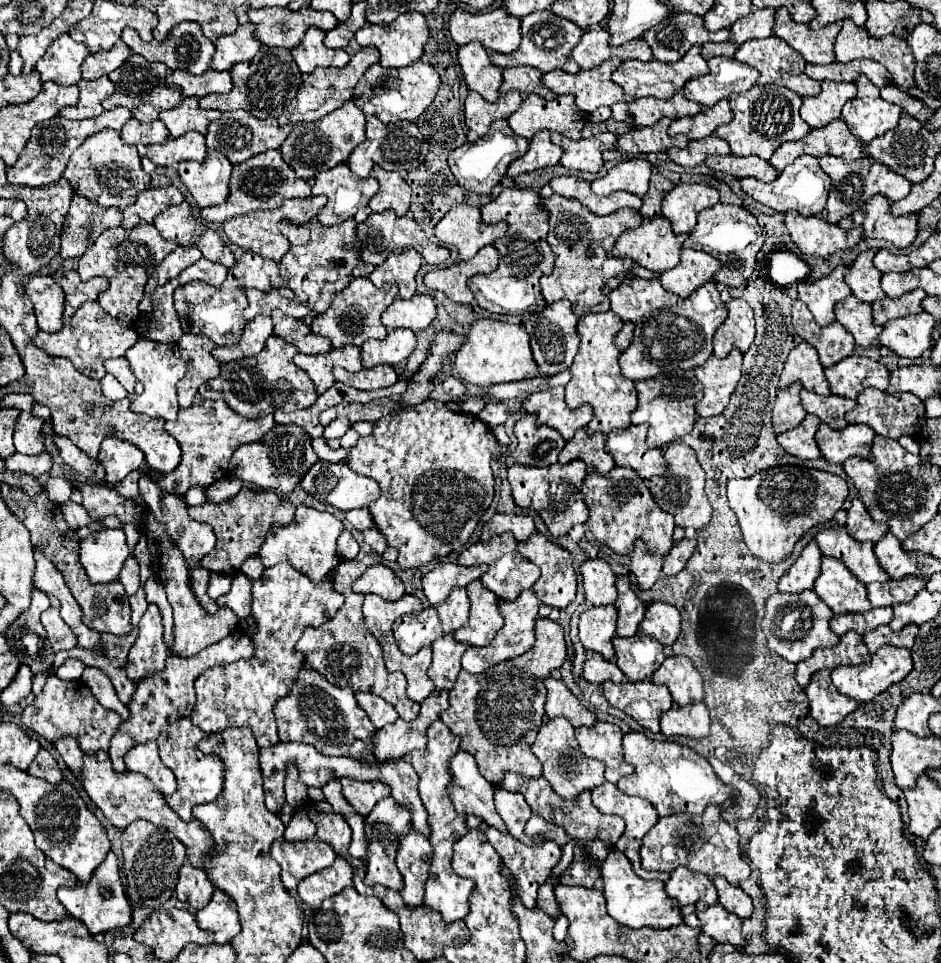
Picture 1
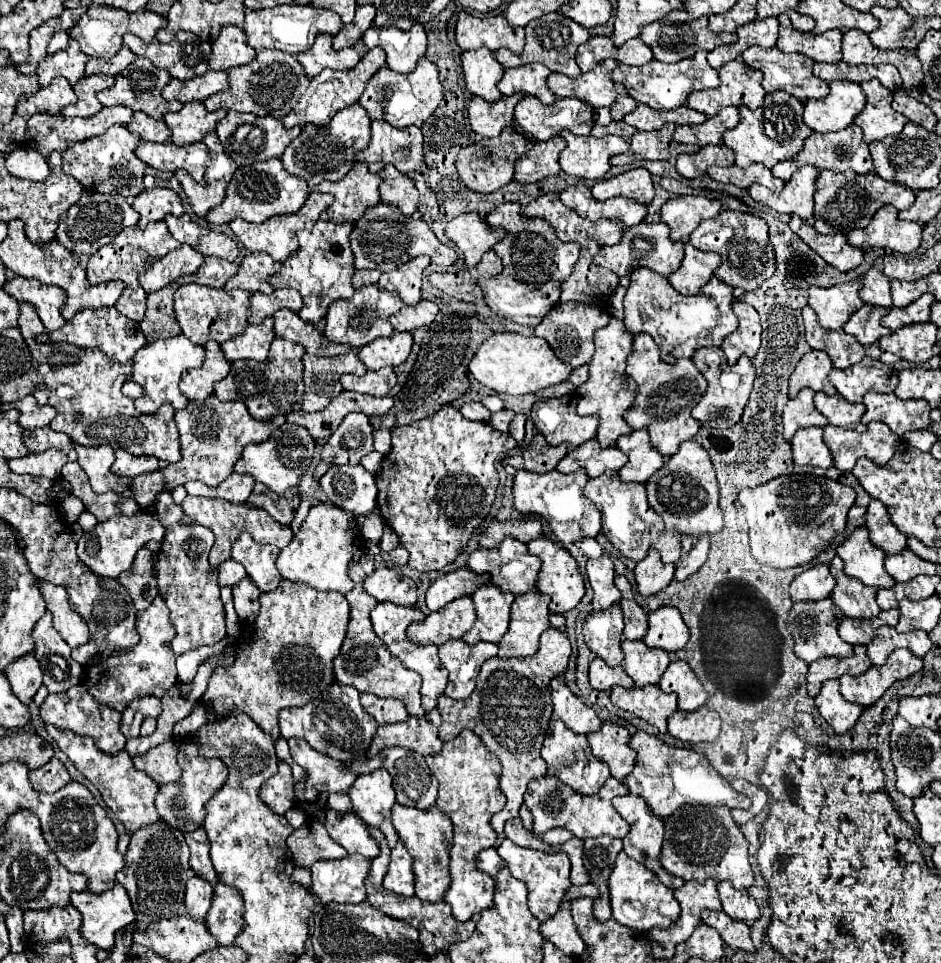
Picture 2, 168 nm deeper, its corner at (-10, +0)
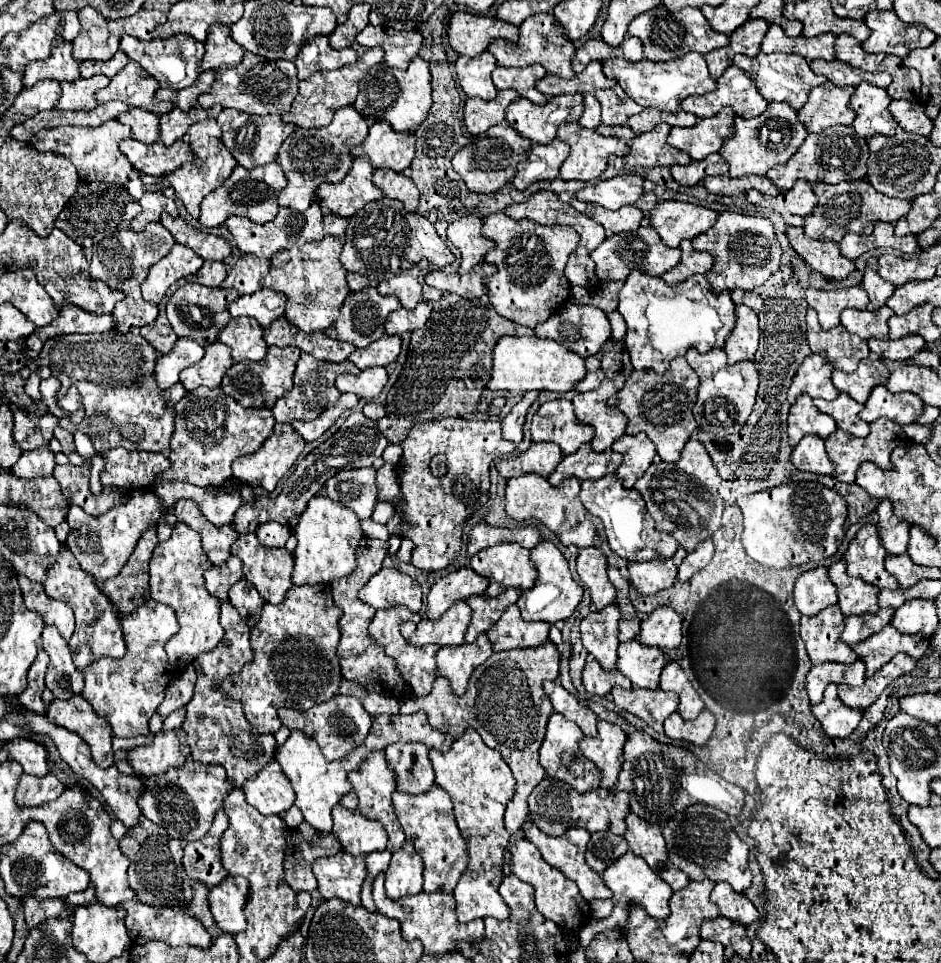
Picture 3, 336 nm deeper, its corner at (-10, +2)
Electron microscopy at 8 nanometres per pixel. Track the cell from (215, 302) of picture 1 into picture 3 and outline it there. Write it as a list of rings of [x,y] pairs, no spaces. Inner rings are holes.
[[[195,282],[185,284],[167,300],[167,320],[179,338],[191,338],[205,348],[207,344],[213,344],[219,332],[227,326],[231,318],[227,304],[229,304],[229,292],[223,288],[207,288]]]

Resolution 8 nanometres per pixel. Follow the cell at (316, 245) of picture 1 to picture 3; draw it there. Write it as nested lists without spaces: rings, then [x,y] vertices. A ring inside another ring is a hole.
[[[327,214],[323,222],[325,222],[323,240],[311,242],[299,252],[283,250],[271,258],[269,288],[287,296],[287,306],[285,306],[283,316],[285,320],[289,320],[295,328],[303,332],[325,332],[329,326],[333,326],[339,316],[339,308],[345,296],[349,294],[349,288],[345,282],[347,270],[339,262],[339,252],[345,240],[347,218]]]

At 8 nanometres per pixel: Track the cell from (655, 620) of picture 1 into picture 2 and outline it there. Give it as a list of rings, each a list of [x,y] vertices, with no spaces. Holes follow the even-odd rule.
[[[659,608],[649,612],[649,630],[643,642],[651,648],[663,648],[667,652],[681,650],[689,640],[689,628],[677,608]]]

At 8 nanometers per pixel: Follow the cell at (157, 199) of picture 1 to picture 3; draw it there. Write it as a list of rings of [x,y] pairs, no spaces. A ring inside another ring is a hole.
[[[145,192],[139,204],[143,210],[139,216],[135,216],[135,220],[131,220],[133,230],[143,230],[149,222],[159,222],[163,212],[169,212],[171,216],[179,216],[175,202],[171,198],[165,198],[161,192]]]

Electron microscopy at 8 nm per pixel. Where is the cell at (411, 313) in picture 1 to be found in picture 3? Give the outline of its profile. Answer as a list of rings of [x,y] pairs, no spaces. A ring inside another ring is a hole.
[[[419,302],[413,310],[399,308],[399,310],[391,312],[391,316],[387,316],[385,332],[387,334],[413,332],[415,328],[421,328],[427,322],[429,314],[431,314],[431,304],[429,302]]]

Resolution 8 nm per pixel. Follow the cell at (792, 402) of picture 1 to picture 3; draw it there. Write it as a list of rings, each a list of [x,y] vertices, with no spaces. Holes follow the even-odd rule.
[[[801,394],[797,398],[797,404],[791,406],[787,422],[789,422],[789,444],[793,448],[807,434],[815,434],[815,436],[827,440],[837,430],[835,420],[831,420],[831,416],[819,412],[813,406],[811,396],[807,396],[807,394]]]

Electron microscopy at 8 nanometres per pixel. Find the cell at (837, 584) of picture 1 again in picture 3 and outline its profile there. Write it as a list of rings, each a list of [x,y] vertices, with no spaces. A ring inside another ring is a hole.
[[[839,560],[833,566],[829,566],[829,578],[837,586],[839,608],[845,616],[849,616],[849,614],[855,614],[855,616],[875,614],[879,610],[879,606],[877,606],[879,588],[873,584],[867,584],[859,578],[847,576],[845,560]]]

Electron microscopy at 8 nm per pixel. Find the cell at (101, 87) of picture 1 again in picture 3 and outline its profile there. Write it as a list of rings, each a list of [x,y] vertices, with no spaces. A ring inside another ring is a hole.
[[[95,74],[91,78],[79,78],[75,82],[61,82],[61,98],[55,104],[57,110],[91,110],[97,106],[95,92],[105,88],[109,78]]]

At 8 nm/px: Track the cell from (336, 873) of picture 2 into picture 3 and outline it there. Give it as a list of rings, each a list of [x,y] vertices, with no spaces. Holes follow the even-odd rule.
[[[339,852],[335,856],[319,858],[313,864],[313,874],[319,882],[319,892],[325,900],[341,898],[355,906],[361,906],[361,886],[367,878],[365,856],[351,856]]]

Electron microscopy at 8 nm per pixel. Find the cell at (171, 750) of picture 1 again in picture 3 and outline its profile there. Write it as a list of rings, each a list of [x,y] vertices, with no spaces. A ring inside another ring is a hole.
[[[191,756],[185,760],[185,764],[181,768],[169,768],[165,774],[151,776],[151,778],[139,776],[139,778],[145,784],[145,792],[143,792],[143,796],[139,796],[139,804],[141,804],[139,808],[141,808],[143,816],[149,818],[155,824],[167,828],[167,834],[171,838],[179,838],[179,840],[187,840],[187,842],[193,842],[193,840],[199,840],[201,836],[205,836],[205,832],[211,828],[211,822],[215,818],[215,812],[219,808],[223,808],[223,800],[227,798],[227,794],[233,788],[233,784],[227,780],[227,774],[223,772],[221,766],[215,766],[215,764],[199,764]]]

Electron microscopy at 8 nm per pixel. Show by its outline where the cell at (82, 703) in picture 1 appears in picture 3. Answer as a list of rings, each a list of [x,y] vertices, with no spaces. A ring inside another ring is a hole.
[[[73,696],[69,700],[53,700],[47,710],[47,718],[49,722],[79,734],[91,746],[95,764],[99,764],[101,768],[113,766],[111,726],[95,714],[87,700],[83,700],[81,696]]]

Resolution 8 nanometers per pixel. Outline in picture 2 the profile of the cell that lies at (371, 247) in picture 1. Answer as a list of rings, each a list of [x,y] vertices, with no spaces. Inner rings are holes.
[[[383,202],[369,208],[365,216],[355,222],[349,238],[351,250],[355,254],[355,268],[375,268],[379,272],[391,272],[417,256],[429,256],[433,264],[443,266],[451,266],[457,260],[457,252],[439,242],[421,218],[405,218],[401,216],[399,208]]]

